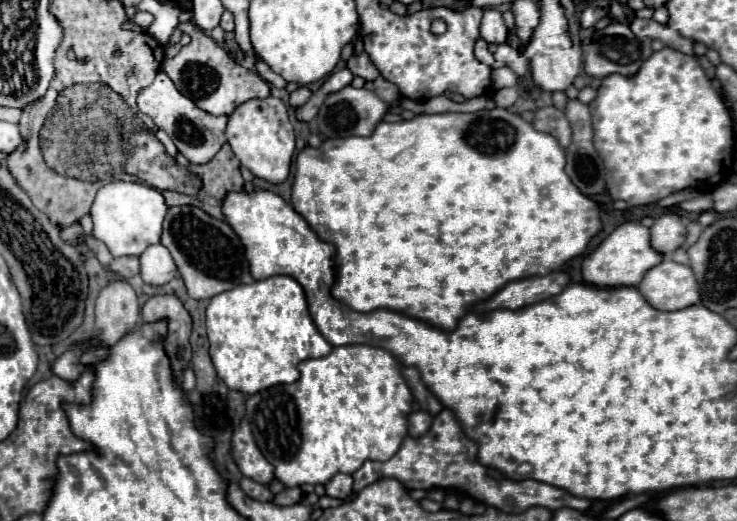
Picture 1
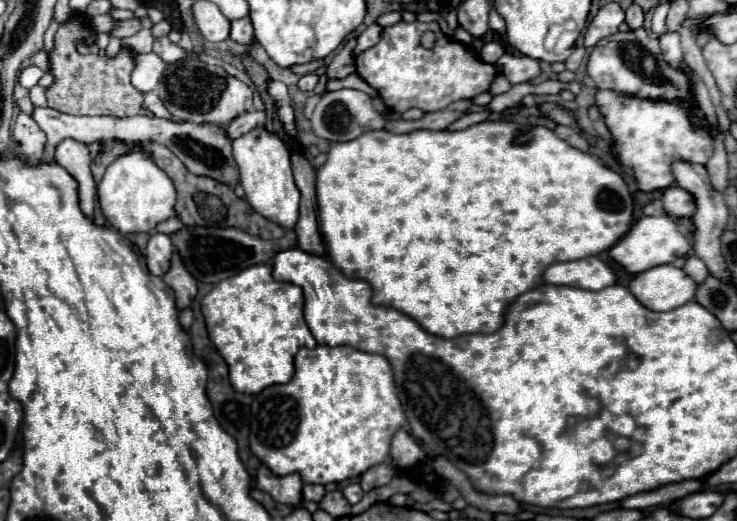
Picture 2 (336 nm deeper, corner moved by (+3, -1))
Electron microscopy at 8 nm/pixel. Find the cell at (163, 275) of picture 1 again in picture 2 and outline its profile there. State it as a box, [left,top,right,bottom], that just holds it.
[145,233,173,277]

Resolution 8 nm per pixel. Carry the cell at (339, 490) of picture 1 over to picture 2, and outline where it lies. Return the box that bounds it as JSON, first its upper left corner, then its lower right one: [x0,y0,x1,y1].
[343,483,363,505]

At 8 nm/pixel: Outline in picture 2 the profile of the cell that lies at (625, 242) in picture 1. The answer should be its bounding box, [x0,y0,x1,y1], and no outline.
[609,215,691,275]

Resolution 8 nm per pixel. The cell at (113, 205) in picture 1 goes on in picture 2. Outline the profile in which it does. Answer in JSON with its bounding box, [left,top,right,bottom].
[97,147,175,235]

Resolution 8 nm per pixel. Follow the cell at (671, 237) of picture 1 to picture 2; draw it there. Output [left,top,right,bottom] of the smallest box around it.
[663,185,695,219]

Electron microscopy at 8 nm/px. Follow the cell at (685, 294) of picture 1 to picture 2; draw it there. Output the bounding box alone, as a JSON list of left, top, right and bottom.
[629,265,697,311]

